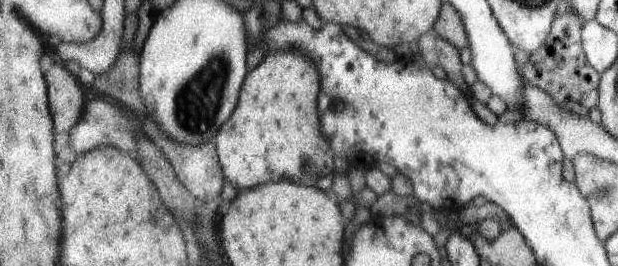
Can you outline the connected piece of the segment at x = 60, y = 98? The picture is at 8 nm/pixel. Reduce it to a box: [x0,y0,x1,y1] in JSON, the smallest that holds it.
[47,63,85,133]

